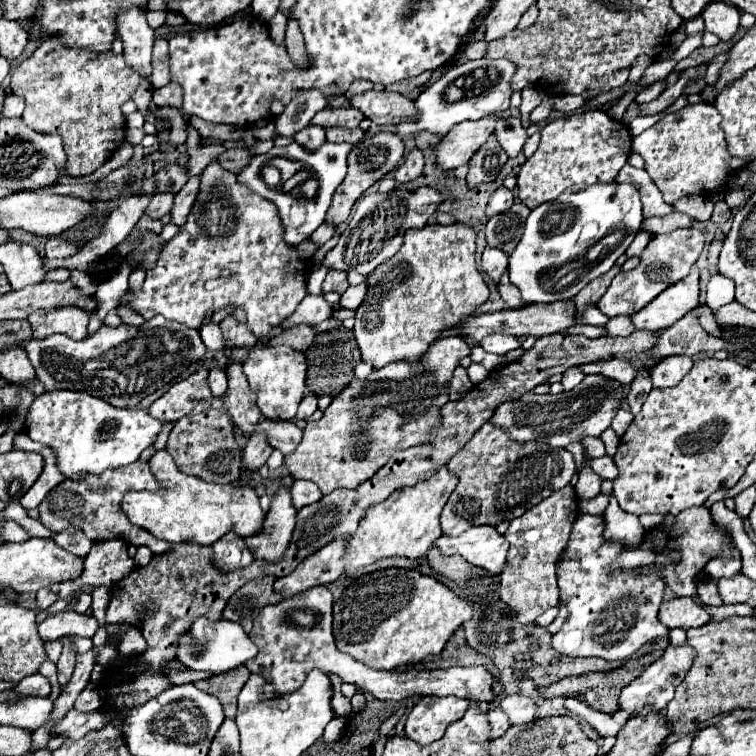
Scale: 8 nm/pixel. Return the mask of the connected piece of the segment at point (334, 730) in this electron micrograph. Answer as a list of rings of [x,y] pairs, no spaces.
[[[334,717],[334,719],[326,725],[326,731],[324,731],[324,737],[322,737],[322,739],[324,739],[326,743],[336,743],[336,741],[342,737],[344,727],[346,727],[344,719],[342,719],[342,717]]]

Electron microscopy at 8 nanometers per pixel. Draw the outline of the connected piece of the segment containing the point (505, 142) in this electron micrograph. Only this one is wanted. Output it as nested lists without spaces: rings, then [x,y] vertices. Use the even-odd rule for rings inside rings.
[[[508,117],[508,119],[498,121],[496,137],[498,137],[502,149],[508,153],[508,157],[516,157],[522,151],[524,143],[528,139],[528,133],[522,127],[518,117]]]

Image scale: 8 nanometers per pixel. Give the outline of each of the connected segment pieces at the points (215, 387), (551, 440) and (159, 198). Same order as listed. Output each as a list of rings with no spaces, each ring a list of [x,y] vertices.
[[[210,369],[210,375],[208,375],[208,385],[214,393],[214,397],[222,397],[224,391],[226,391],[226,371],[224,369]]]
[[[586,375],[584,381],[580,385],[576,385],[572,391],[564,391],[560,395],[536,395],[536,393],[526,393],[524,397],[520,397],[520,401],[512,401],[512,403],[504,403],[496,409],[492,423],[500,425],[512,439],[516,441],[542,441],[548,443],[552,447],[566,447],[572,441],[580,441],[584,439],[584,435],[592,435],[592,437],[600,437],[600,433],[604,429],[610,427],[616,411],[622,407],[622,399],[626,397],[624,387],[614,381],[608,379],[604,375]]]
[[[160,193],[160,195],[154,195],[152,201],[150,201],[150,205],[146,207],[144,215],[148,215],[150,219],[160,219],[162,215],[170,213],[172,201],[174,201],[174,195],[172,195],[172,193]]]

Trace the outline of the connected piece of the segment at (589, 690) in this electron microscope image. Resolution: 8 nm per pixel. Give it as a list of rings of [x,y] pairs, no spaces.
[[[654,651],[654,653],[648,653],[648,655],[642,655],[638,659],[632,659],[628,661],[624,667],[618,667],[614,671],[608,671],[608,673],[586,673],[586,675],[578,675],[578,677],[566,677],[550,687],[546,687],[546,695],[548,697],[556,697],[556,695],[564,695],[564,697],[576,697],[580,701],[586,701],[592,709],[596,711],[604,711],[604,713],[616,713],[620,709],[618,705],[618,697],[620,697],[620,691],[632,683],[632,679],[636,679],[636,675],[640,675],[650,663],[654,663],[658,657],[660,657],[662,651]]]

